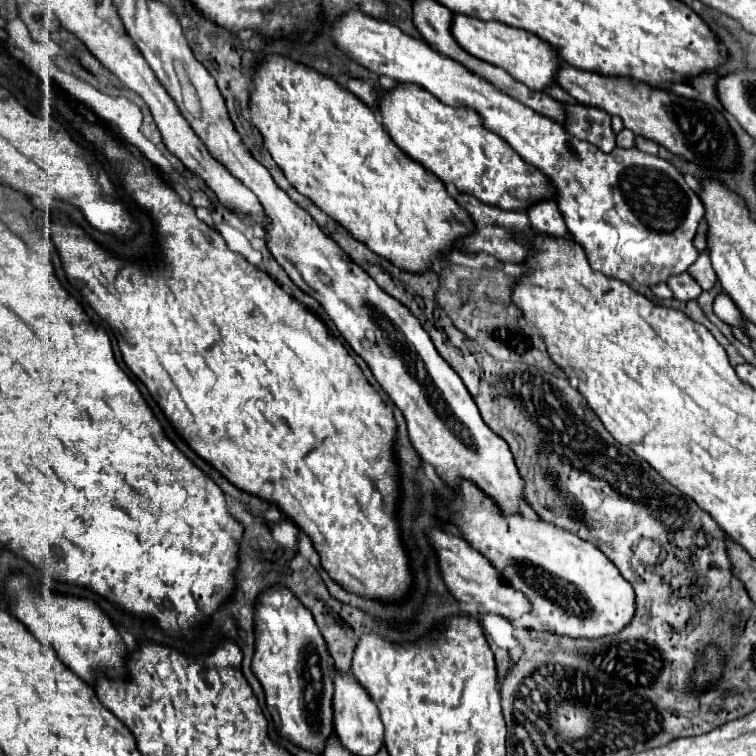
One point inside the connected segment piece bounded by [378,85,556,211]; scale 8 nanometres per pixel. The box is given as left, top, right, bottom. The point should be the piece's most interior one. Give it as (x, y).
(451, 143)

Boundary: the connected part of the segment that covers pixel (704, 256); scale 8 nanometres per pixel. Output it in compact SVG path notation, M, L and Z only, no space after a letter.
M702 251L702 253L700 253L698 261L688 269L688 273L692 273L694 279L698 279L698 285L700 285L704 291L712 289L714 283L716 283L716 273L714 273L714 269L712 269L712 265L710 265L708 251Z

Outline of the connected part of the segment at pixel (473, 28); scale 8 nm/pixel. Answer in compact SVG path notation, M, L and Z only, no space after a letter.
M458 13L452 21L452 35L470 55L502 67L512 79L526 83L532 91L544 91L546 87L556 85L556 69L562 65L560 57L546 41L538 39L532 33L526 33L524 29L514 29L500 21L480 21Z

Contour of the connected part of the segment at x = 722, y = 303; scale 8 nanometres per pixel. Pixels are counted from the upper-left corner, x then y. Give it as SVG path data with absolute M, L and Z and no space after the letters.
M720 293L720 295L716 297L716 301L714 301L714 313L716 313L716 317L722 319L724 323L728 323L728 325L732 325L732 327L738 327L742 333L746 333L746 325L742 323L740 311L736 311L736 305L734 305L724 293Z

